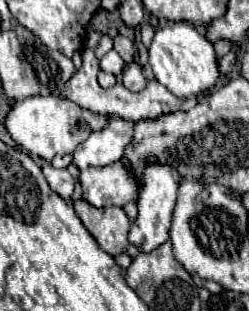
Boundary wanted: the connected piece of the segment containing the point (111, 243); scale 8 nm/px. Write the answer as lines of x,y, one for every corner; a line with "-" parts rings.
80,199
74,203
74,209
88,233
98,241
100,249
104,249
112,257
126,251
130,219
120,207
96,209
84,199

